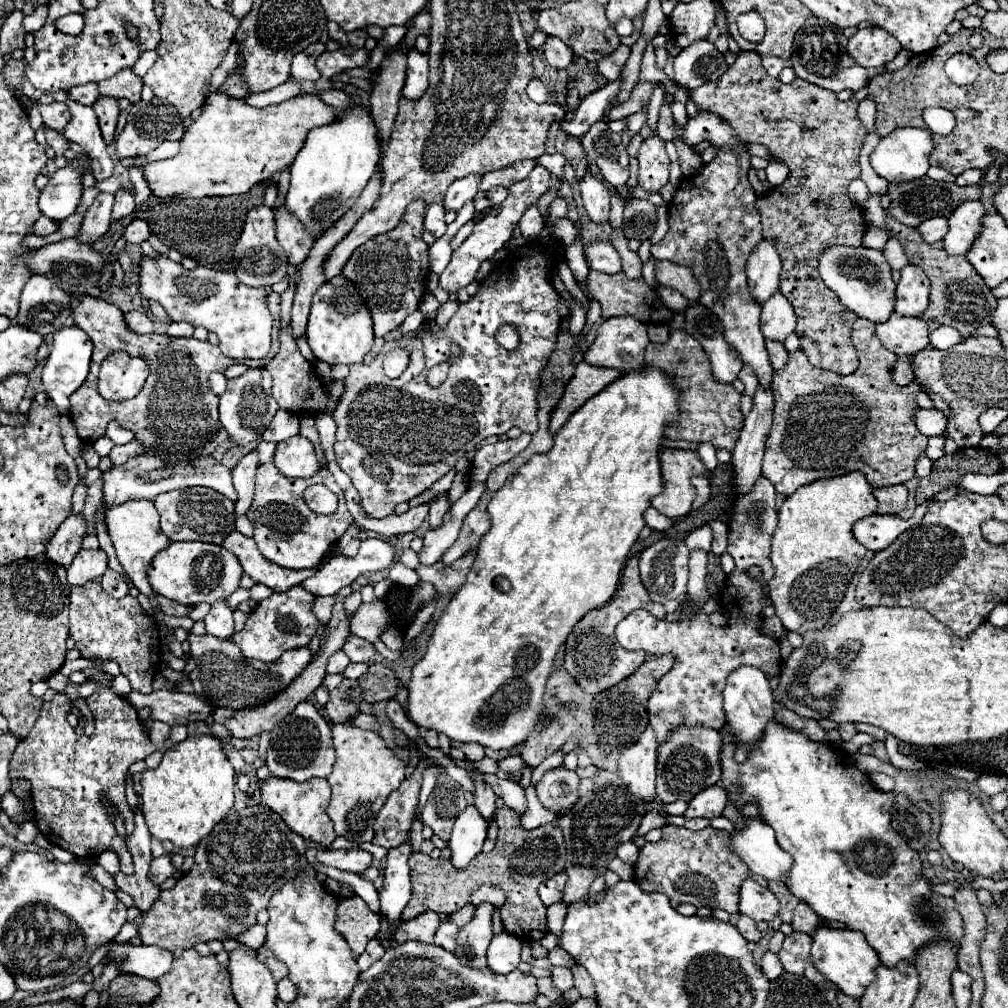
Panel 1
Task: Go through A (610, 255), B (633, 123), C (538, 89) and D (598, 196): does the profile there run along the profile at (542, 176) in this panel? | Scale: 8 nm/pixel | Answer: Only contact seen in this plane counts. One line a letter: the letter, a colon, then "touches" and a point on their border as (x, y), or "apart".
A: apart
B: apart
C: apart
D: apart

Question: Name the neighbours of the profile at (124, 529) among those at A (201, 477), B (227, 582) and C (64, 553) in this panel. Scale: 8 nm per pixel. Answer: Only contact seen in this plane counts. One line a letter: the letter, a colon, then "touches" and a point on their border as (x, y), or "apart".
A: touches (124, 503)
B: touches (154, 556)
C: apart

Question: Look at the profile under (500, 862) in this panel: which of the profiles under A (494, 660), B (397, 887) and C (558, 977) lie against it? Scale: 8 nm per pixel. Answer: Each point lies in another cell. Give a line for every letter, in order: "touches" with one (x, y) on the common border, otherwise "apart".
A: apart
B: touches (411, 886)
C: apart

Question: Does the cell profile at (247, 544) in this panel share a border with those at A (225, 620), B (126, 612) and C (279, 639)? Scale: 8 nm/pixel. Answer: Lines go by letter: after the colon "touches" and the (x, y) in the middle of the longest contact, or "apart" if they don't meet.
A: apart
B: apart
C: touches (287, 589)

